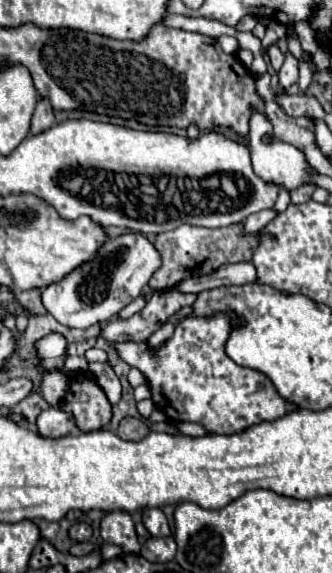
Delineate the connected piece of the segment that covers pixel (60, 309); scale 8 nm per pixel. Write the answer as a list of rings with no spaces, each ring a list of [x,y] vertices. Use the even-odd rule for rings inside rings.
[[[136,232],[120,234],[106,240],[92,260],[76,266],[60,282],[46,286],[42,304],[60,324],[70,328],[88,328],[92,324],[110,320],[134,298],[138,298],[158,266],[158,250],[154,250],[150,240]]]

